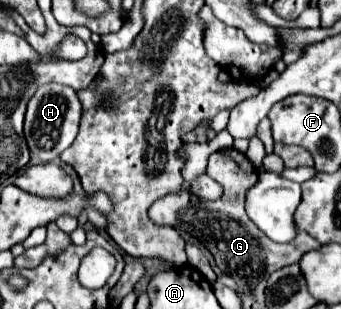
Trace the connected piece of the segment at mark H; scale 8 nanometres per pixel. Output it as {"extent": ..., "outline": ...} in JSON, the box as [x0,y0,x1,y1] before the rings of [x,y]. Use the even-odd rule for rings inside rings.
{"extent":[25,83,81,163],"outline":[[[61,83],[41,85],[37,93],[31,97],[25,113],[25,139],[31,153],[39,157],[43,163],[57,159],[75,141],[79,119],[81,119],[81,101],[71,87]]]}

